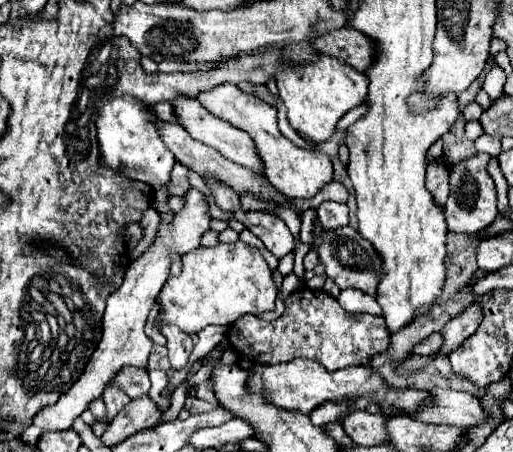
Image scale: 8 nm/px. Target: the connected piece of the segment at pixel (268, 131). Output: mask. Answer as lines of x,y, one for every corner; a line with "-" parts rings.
224,82
218,84
206,92
198,94
198,102
212,112
214,116
228,120
232,126
248,132
256,144
258,156
264,164
264,176
270,180
270,184
274,184
274,188
278,188
284,196
290,198
304,198
310,200
314,198
322,186
326,186
328,182
332,182
334,172
332,172
332,162
326,154
322,152
310,152
310,150
300,150
298,146
294,146
288,138
282,136
282,132
278,130
278,122
276,122
276,108
266,104
264,100
242,92
236,84

